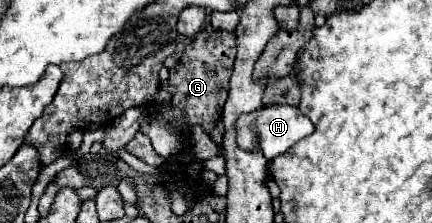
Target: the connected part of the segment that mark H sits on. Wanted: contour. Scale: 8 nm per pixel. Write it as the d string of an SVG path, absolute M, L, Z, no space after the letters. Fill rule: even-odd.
M270 105L270 107L262 107L260 113L254 113L252 117L240 117L238 141L240 141L242 149L260 147L264 157L268 161L272 161L274 157L278 157L286 149L290 149L294 143L298 143L300 139L308 137L312 131L314 131L312 121L308 121L308 117L298 107L292 107L292 105ZM256 137L258 137L258 145L254 141Z

